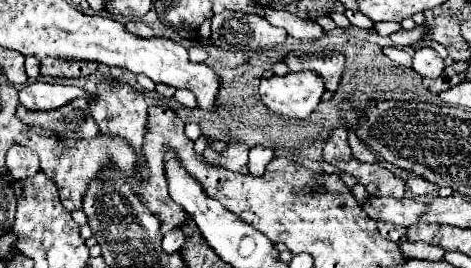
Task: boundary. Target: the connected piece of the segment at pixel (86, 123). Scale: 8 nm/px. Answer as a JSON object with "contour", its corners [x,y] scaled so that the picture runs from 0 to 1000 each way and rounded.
{"contour":[[[166,366],[149,381],[149,396],[132,396],[127,410],[68,414],[55,410],[47,388],[34,403],[34,433],[59,470],[89,470],[110,485],[123,515],[200,515],[204,455],[187,425],[187,381]]]}

